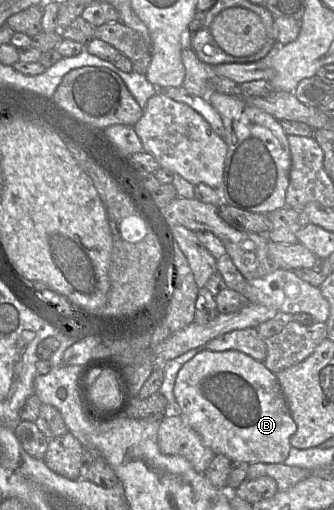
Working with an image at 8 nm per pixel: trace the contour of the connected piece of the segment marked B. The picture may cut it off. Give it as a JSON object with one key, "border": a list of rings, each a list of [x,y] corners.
{"border":[[[204,349],[181,367],[173,393],[186,422],[215,455],[223,454],[232,462],[244,460],[247,463],[283,463],[288,457],[290,439],[296,432],[296,423],[290,414],[276,374],[263,362],[237,350],[216,352]]]}

